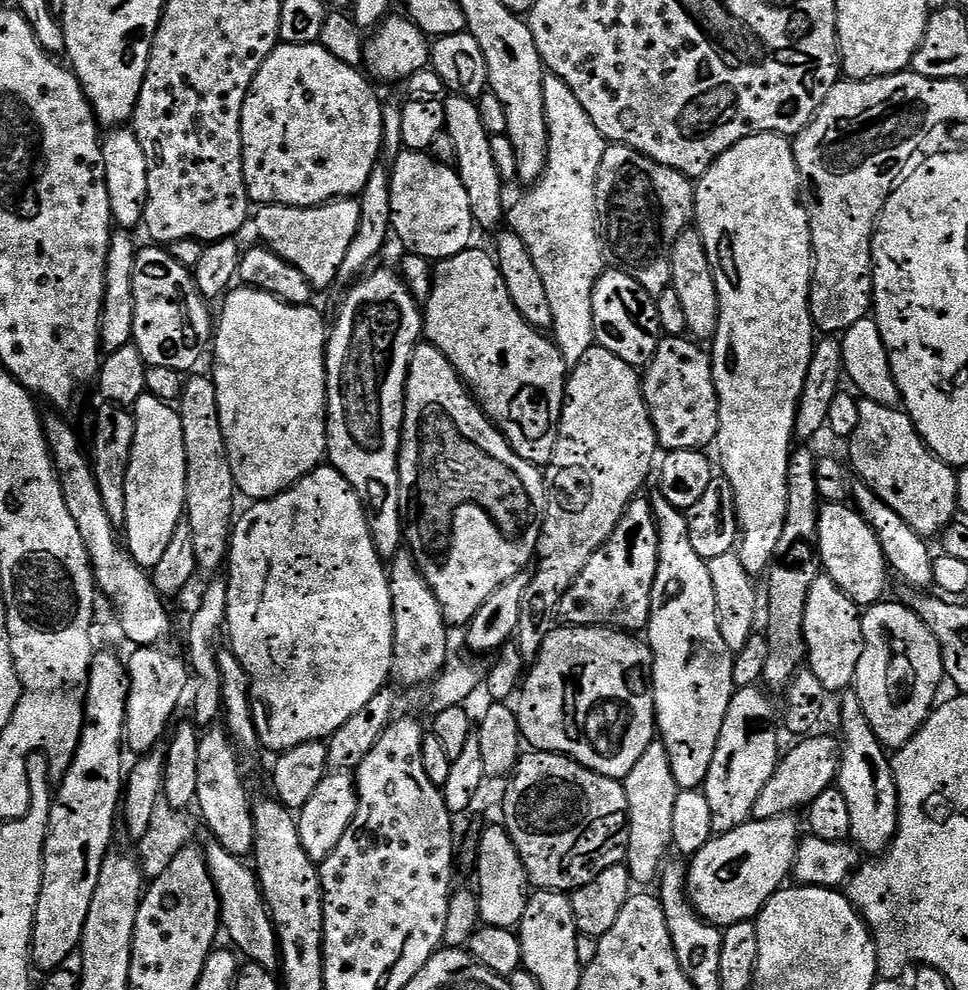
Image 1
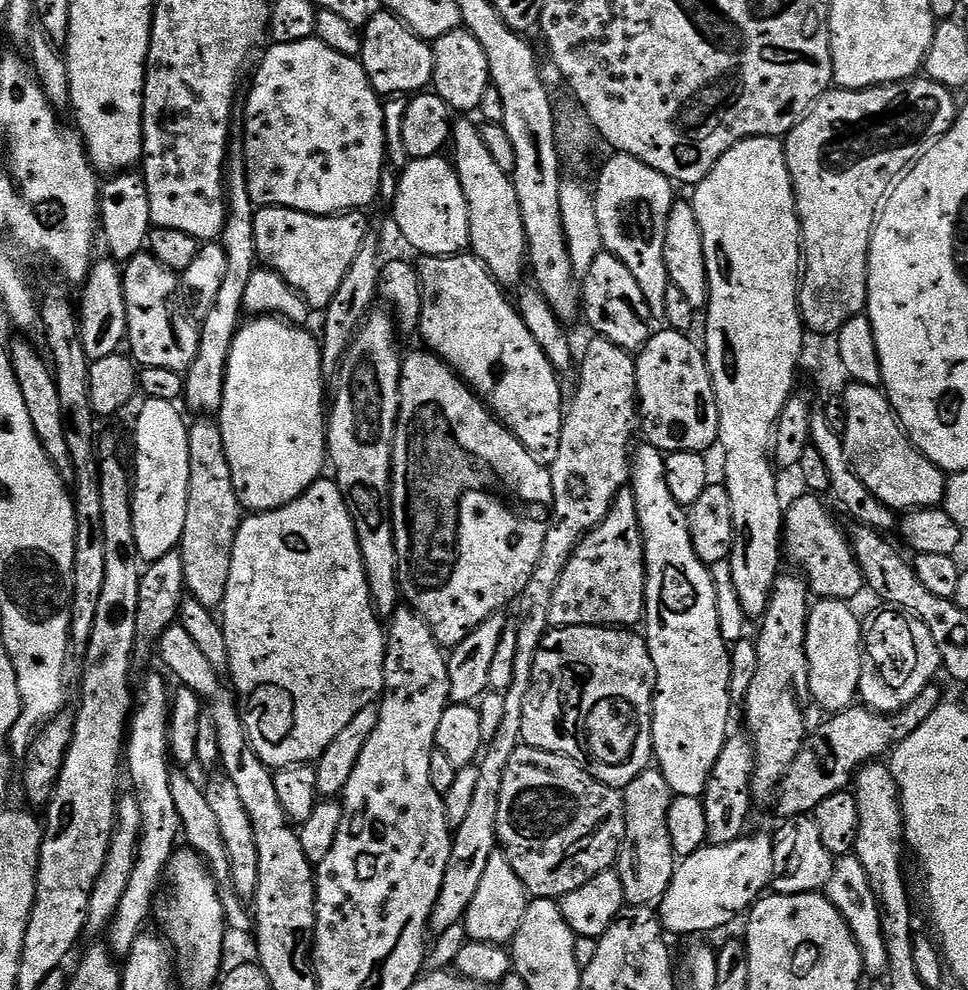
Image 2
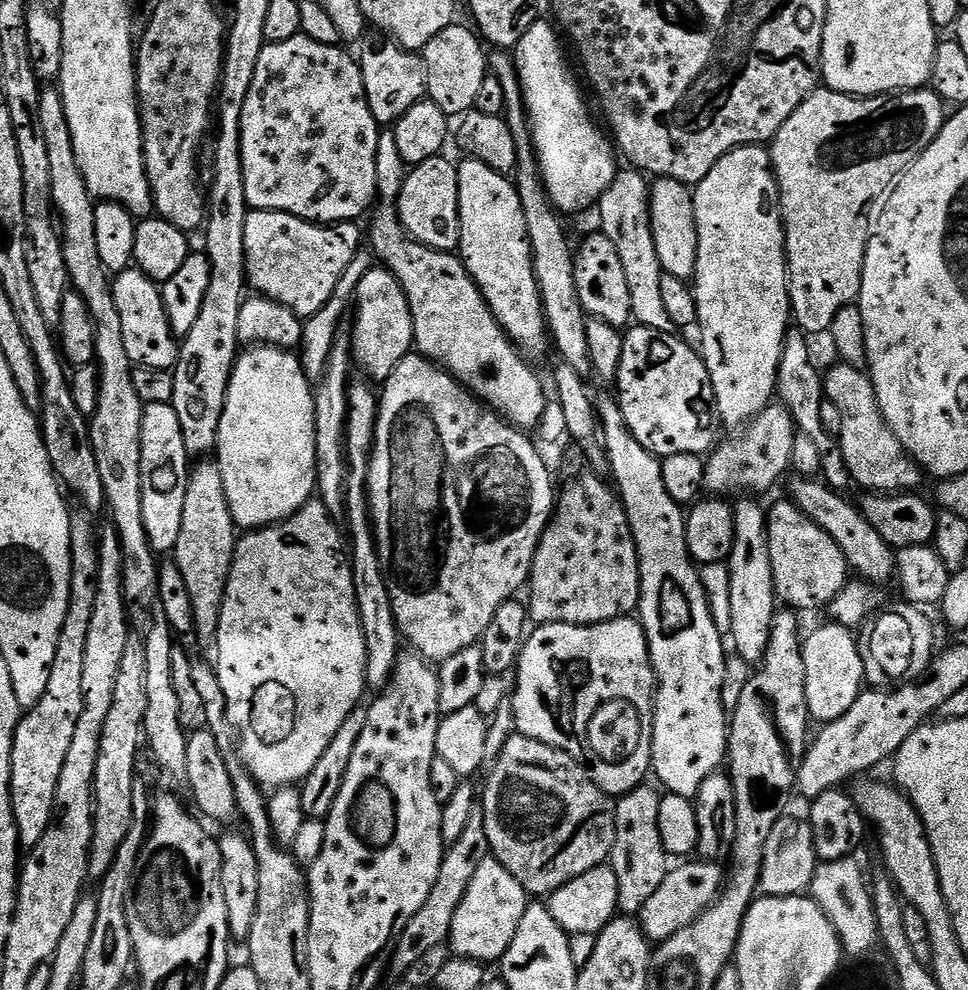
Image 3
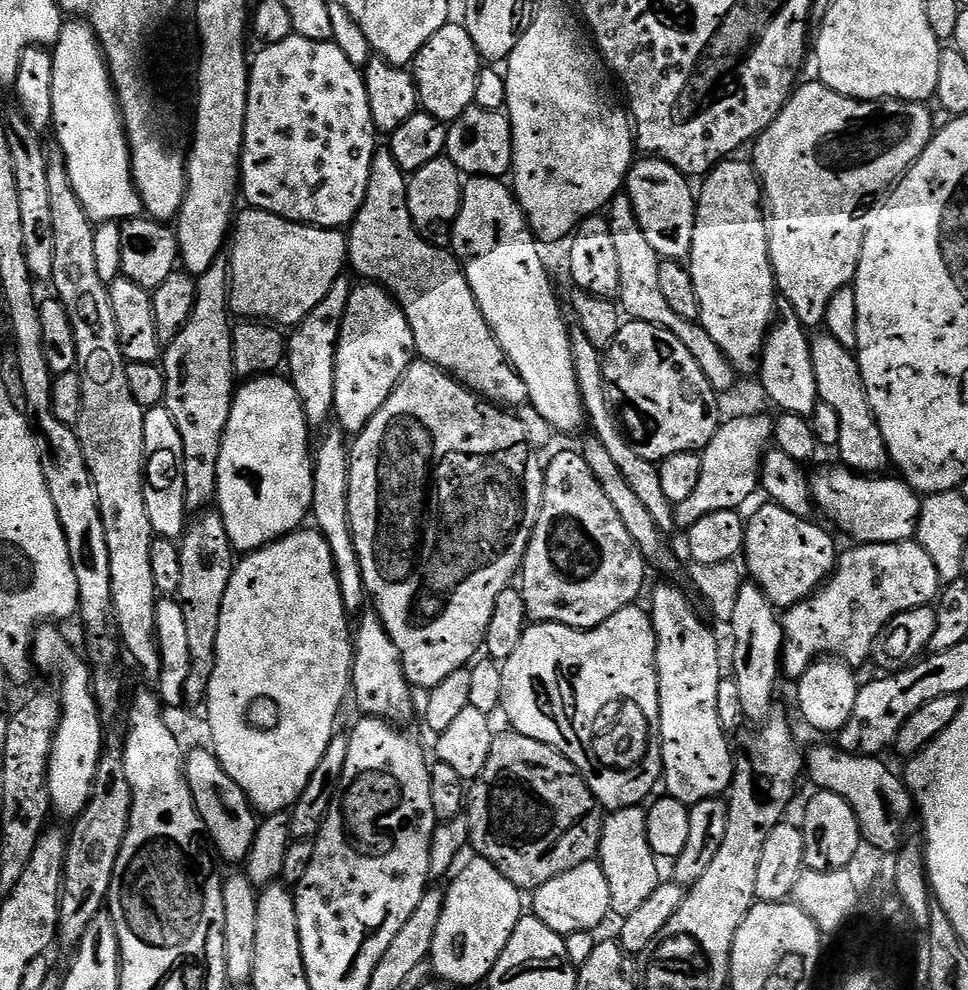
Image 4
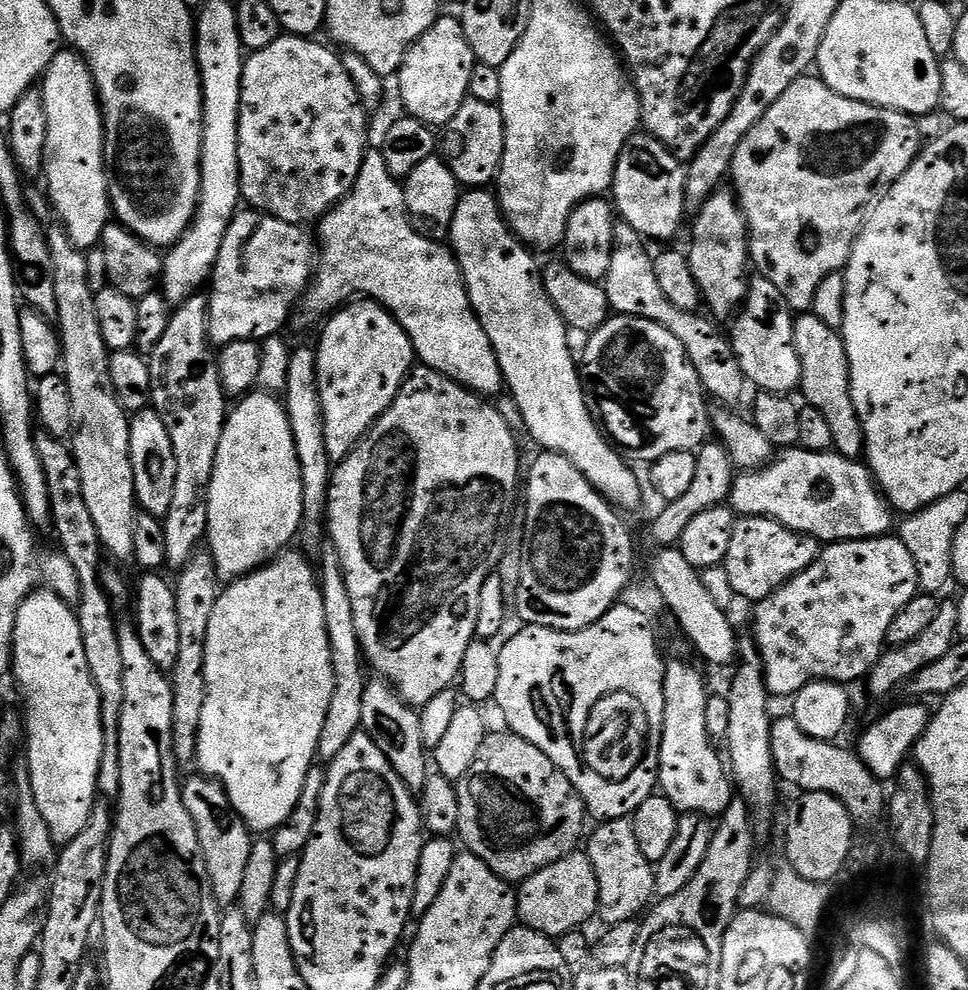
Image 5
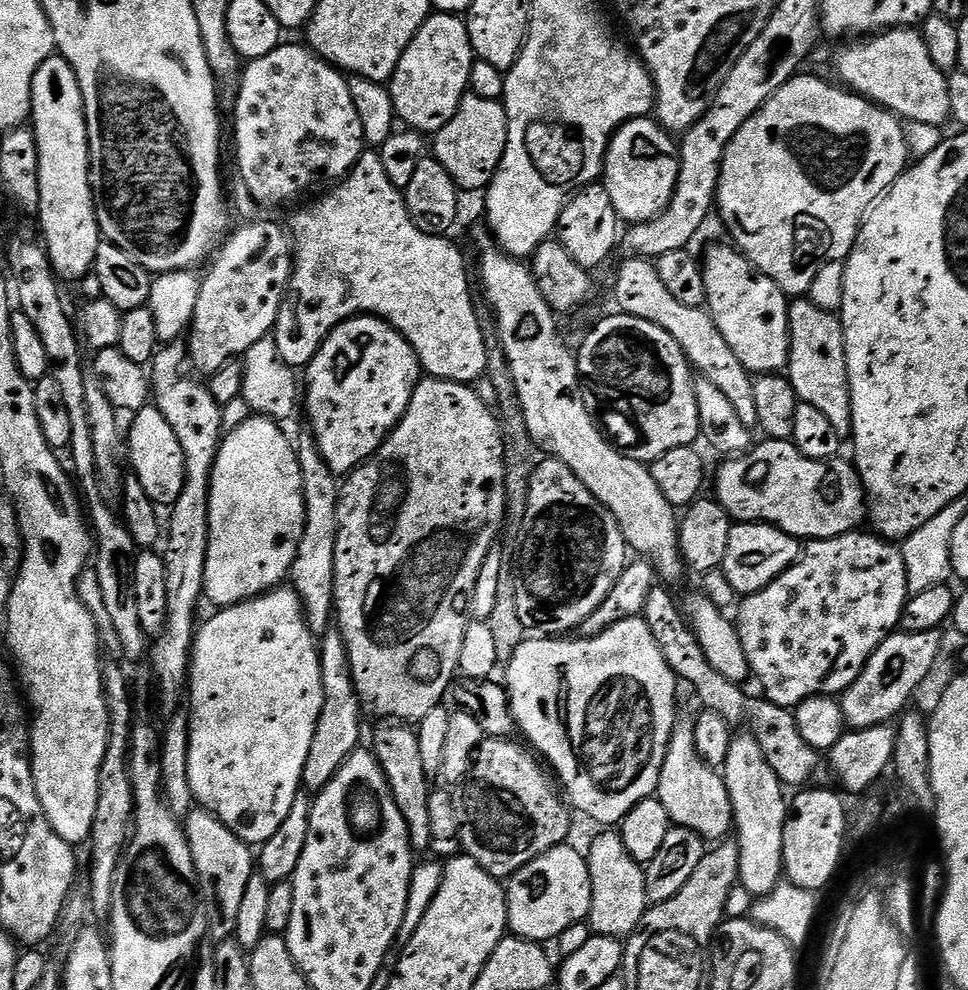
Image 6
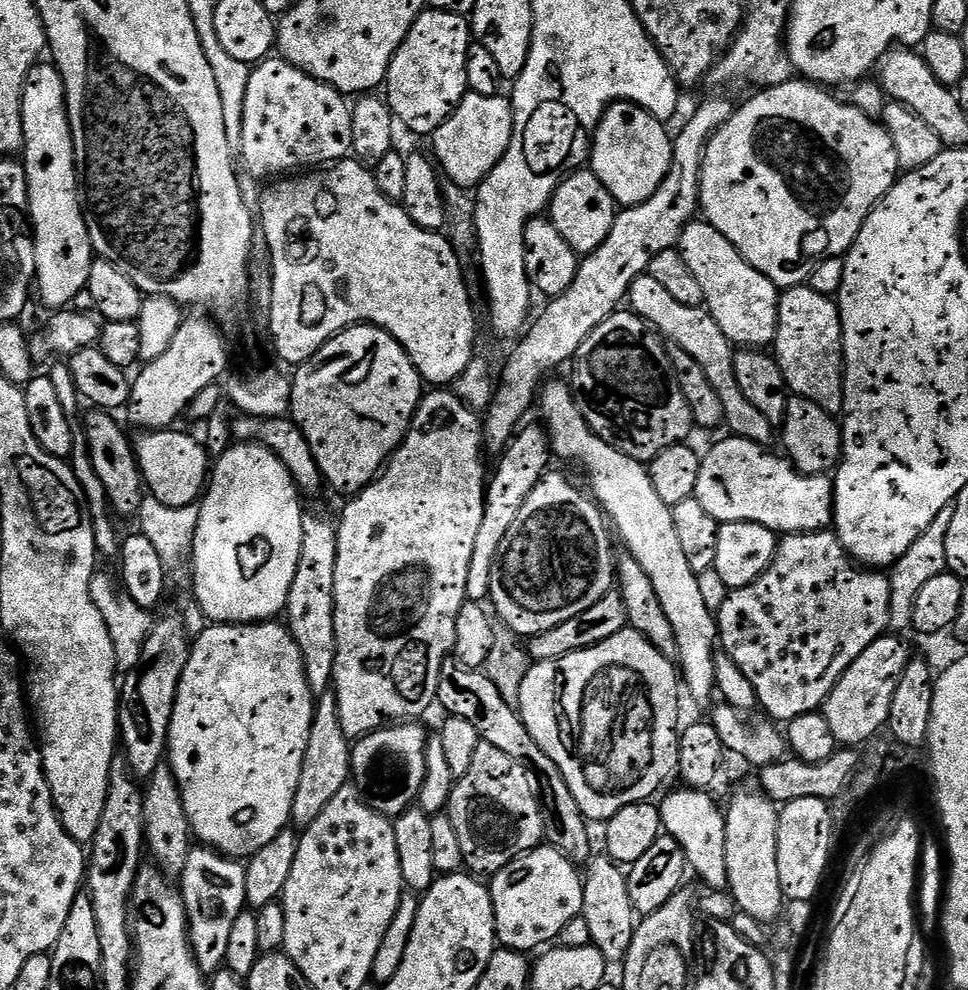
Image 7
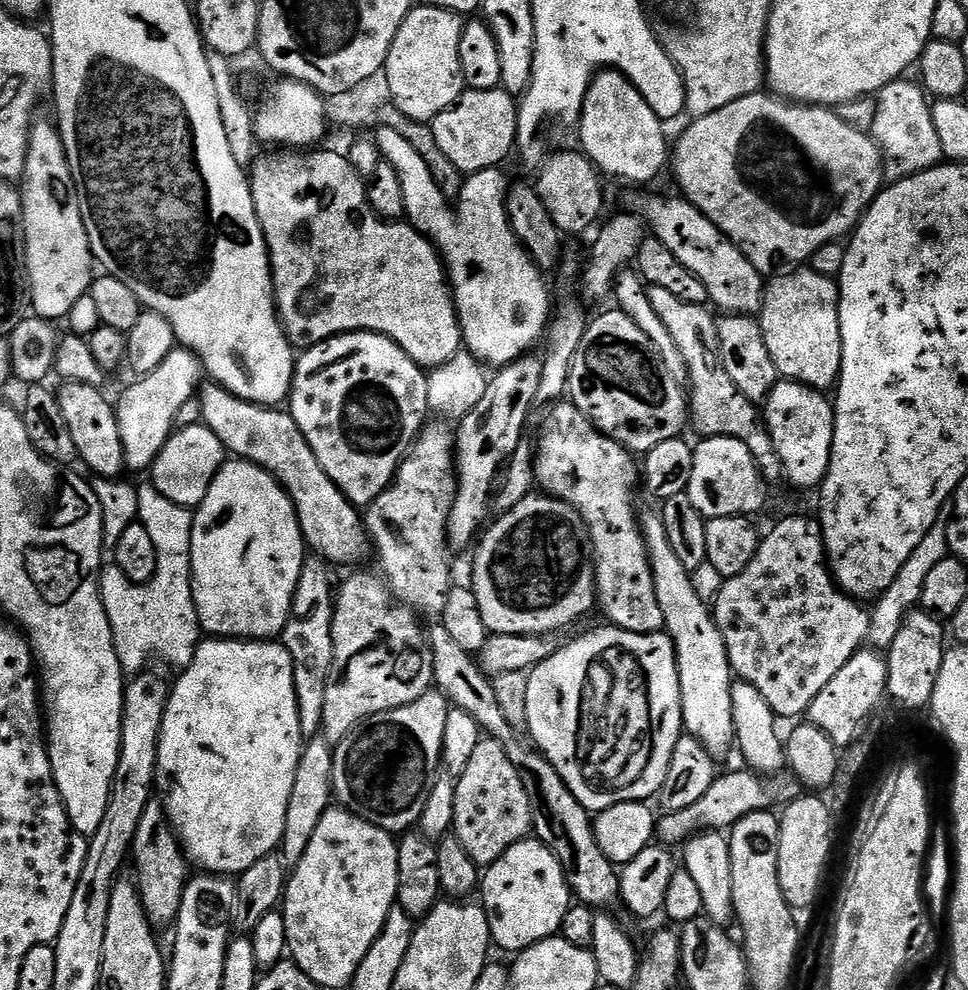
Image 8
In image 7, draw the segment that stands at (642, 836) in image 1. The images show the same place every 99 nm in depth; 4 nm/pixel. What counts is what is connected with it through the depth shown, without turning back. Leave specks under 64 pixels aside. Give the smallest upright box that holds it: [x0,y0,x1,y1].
[582,854,638,962]

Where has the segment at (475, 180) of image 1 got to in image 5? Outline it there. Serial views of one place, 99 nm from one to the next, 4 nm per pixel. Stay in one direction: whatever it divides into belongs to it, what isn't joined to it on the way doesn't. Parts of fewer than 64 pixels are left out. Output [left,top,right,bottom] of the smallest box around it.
[450,188,640,510]

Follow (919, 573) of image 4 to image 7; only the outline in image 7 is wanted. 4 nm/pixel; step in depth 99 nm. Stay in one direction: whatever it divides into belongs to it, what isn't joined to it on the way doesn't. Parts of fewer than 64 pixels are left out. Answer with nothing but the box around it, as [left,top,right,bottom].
[718,530,892,722]

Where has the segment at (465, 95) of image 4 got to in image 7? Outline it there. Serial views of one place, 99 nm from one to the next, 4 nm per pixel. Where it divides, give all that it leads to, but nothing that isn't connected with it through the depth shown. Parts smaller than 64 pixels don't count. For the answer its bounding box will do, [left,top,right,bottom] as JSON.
[386,7,470,138]

